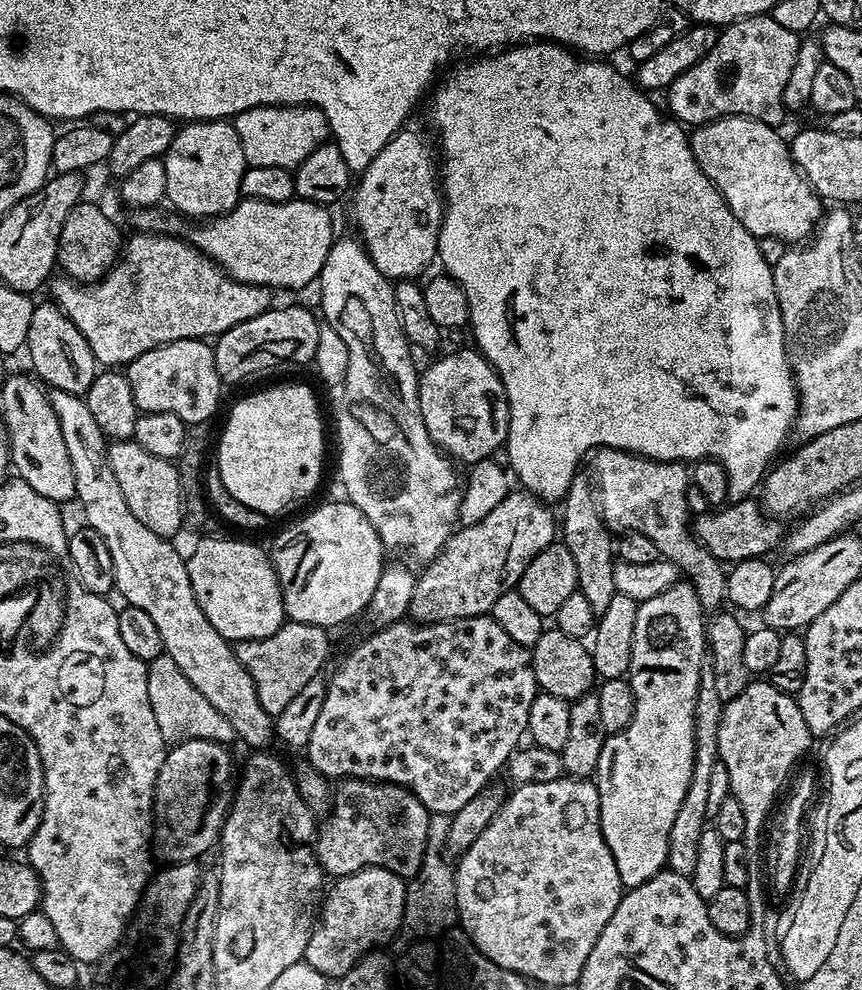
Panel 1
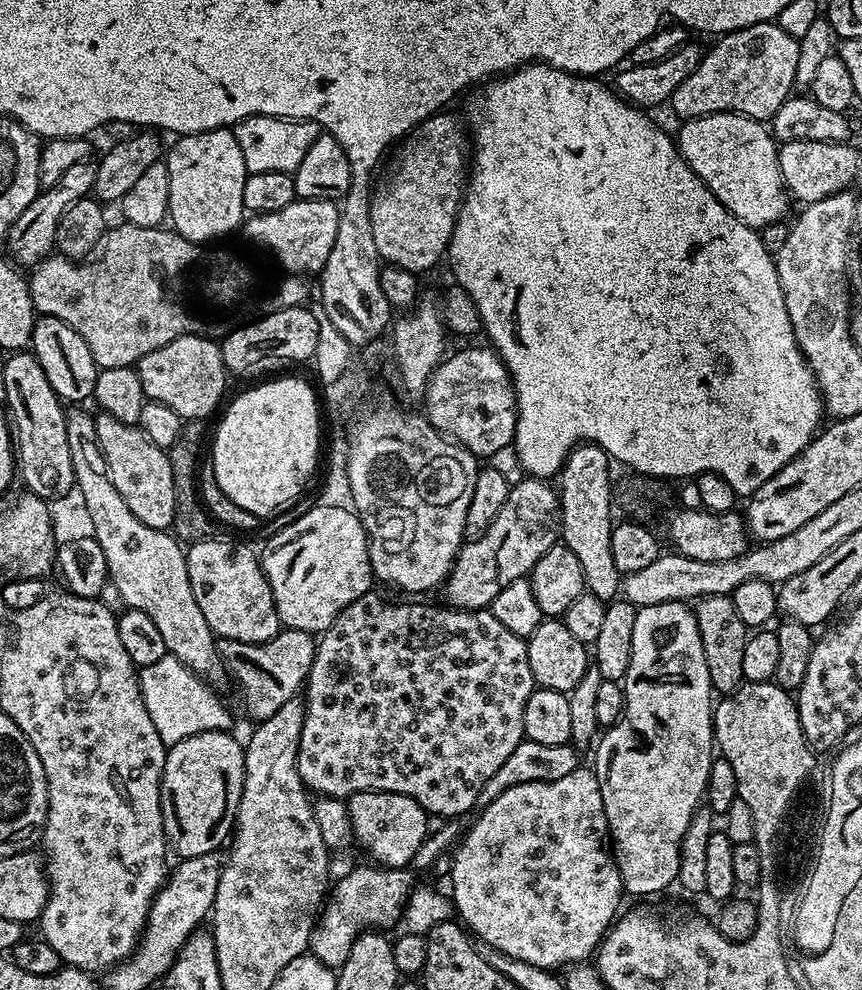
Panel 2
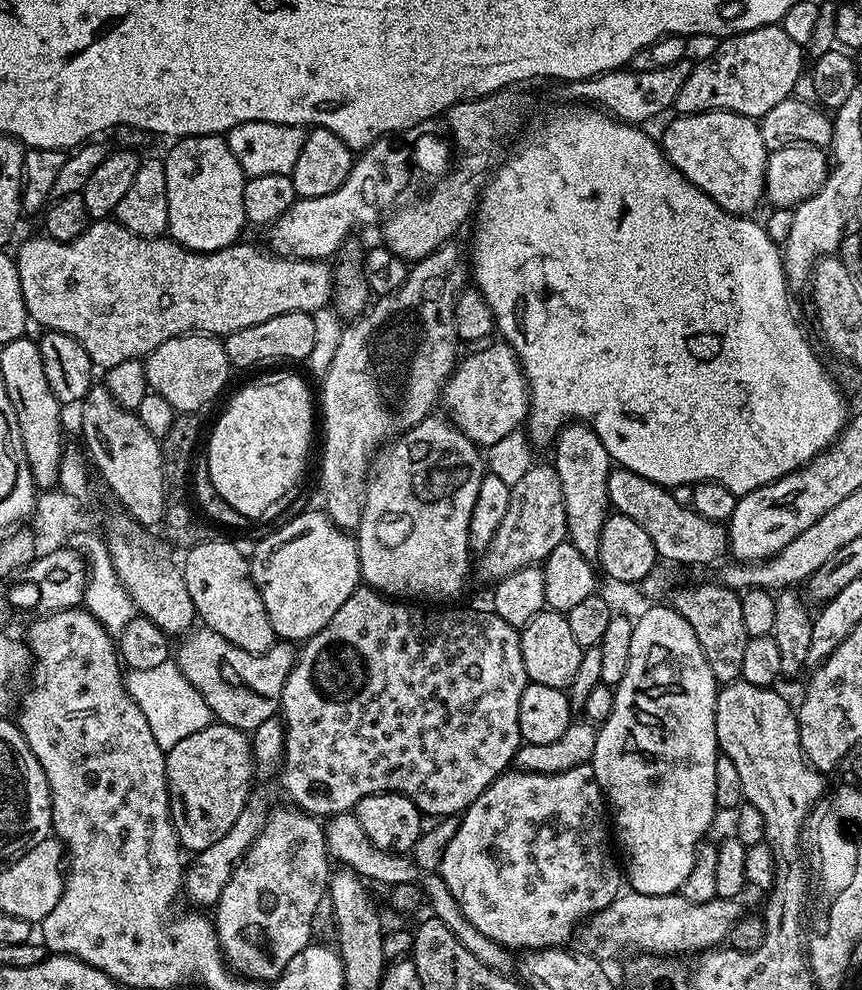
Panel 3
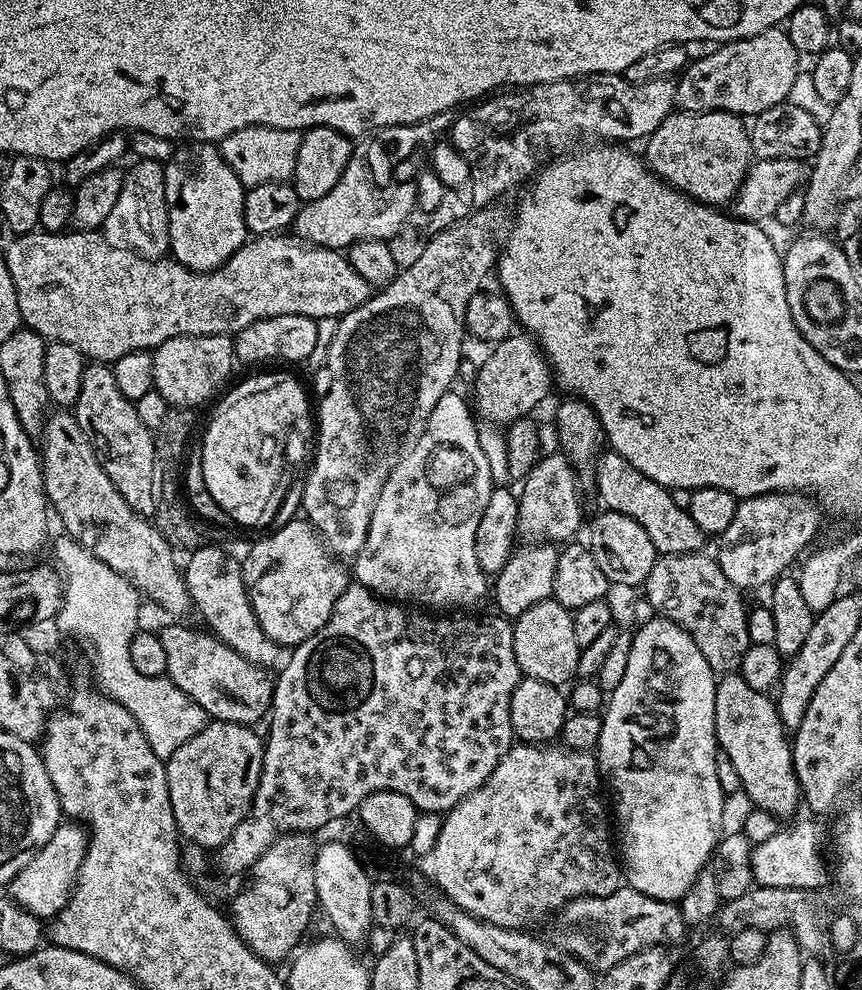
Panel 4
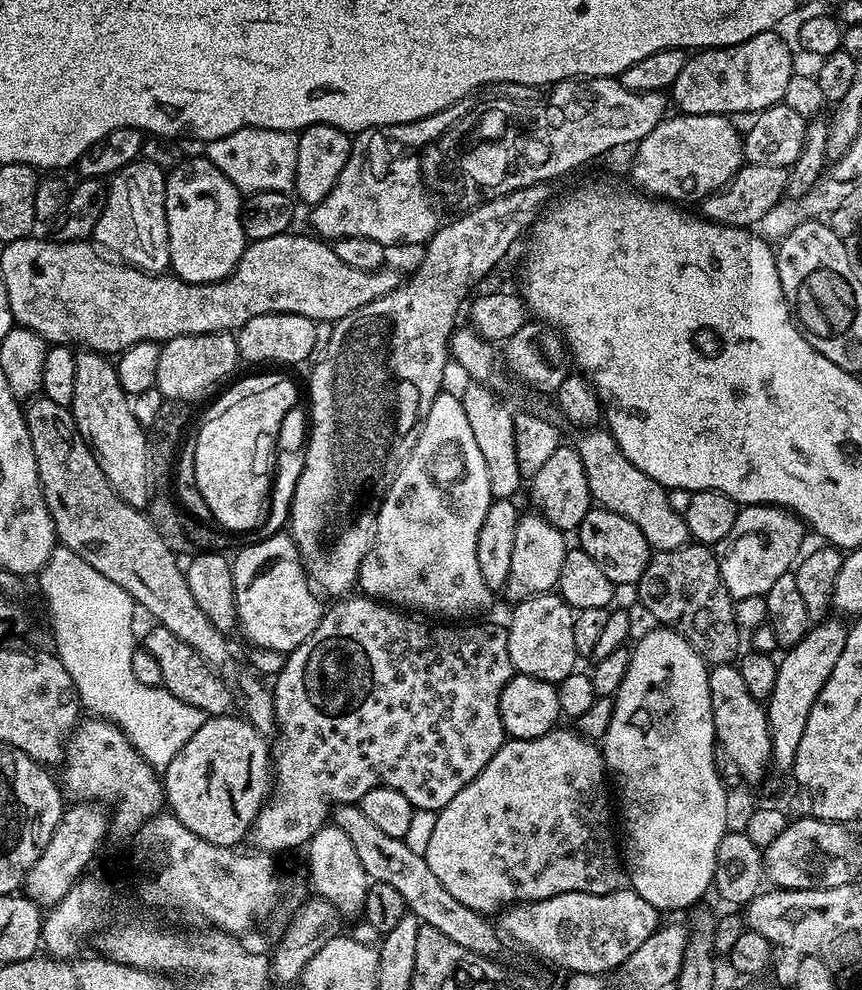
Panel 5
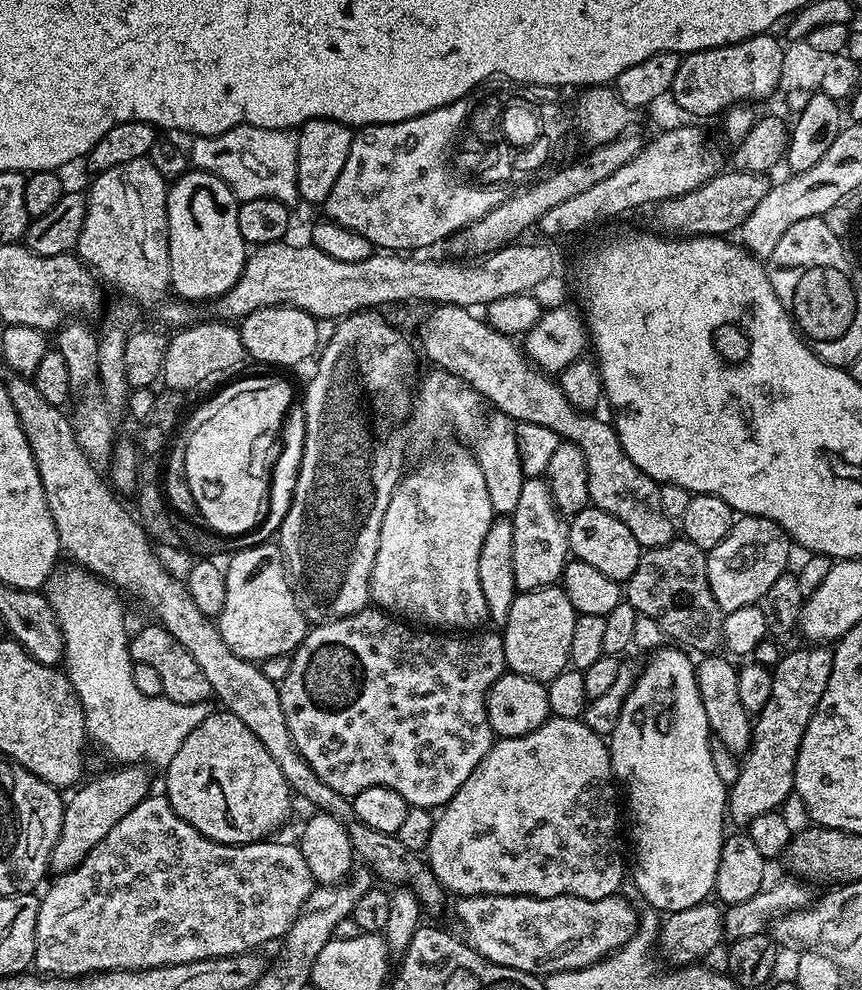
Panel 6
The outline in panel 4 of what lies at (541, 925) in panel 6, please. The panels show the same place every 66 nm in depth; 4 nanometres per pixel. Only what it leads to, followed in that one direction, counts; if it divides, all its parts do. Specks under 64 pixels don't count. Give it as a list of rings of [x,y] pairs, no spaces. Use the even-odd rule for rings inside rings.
[[[621,886],[605,896],[580,896],[579,899],[564,905],[551,921],[553,924],[550,940],[562,951],[569,952],[575,960],[581,960],[587,968],[603,974],[609,968],[618,966],[618,962],[630,958],[630,954],[638,954],[644,948],[655,948],[660,944],[660,934],[670,924],[670,910],[666,918],[660,918],[658,914],[658,902],[654,902],[654,898],[633,888]]]

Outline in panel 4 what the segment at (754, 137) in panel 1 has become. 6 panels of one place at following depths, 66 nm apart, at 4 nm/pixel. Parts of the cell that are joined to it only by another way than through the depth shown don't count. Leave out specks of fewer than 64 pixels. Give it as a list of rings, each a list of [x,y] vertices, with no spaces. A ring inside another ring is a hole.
[[[673,111],[647,137],[647,144],[646,163],[651,171],[671,188],[713,206],[724,206],[736,199],[754,160],[749,129],[735,112]]]

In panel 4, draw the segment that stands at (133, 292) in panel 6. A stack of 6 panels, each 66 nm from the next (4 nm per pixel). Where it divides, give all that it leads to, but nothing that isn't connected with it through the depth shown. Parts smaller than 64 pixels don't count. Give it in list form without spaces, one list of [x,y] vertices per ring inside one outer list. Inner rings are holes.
[[[136,160],[133,165],[132,169],[124,172],[122,194],[118,194],[118,202],[114,202],[114,210],[110,210],[110,218],[106,218],[102,232],[109,241],[117,245],[130,248],[133,252],[140,256],[147,256],[150,260],[159,260],[169,251],[164,164],[158,160]]]

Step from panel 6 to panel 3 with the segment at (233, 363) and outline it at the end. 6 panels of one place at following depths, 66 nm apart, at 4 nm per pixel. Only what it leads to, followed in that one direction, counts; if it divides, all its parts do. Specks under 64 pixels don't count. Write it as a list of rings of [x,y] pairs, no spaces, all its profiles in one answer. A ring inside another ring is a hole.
[[[191,334],[170,338],[169,341],[162,342],[154,351],[143,357],[143,361],[149,389],[162,398],[166,398],[166,402],[170,402],[170,406],[174,406],[180,414],[199,413],[201,411],[199,408],[206,407],[223,390],[224,383],[228,380],[228,372],[230,373],[223,339],[214,335]]]

